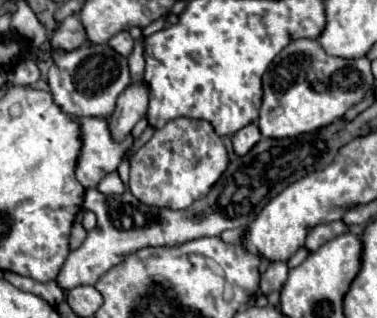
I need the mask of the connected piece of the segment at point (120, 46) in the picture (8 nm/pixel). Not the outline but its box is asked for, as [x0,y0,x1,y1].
[108,32,134,56]

